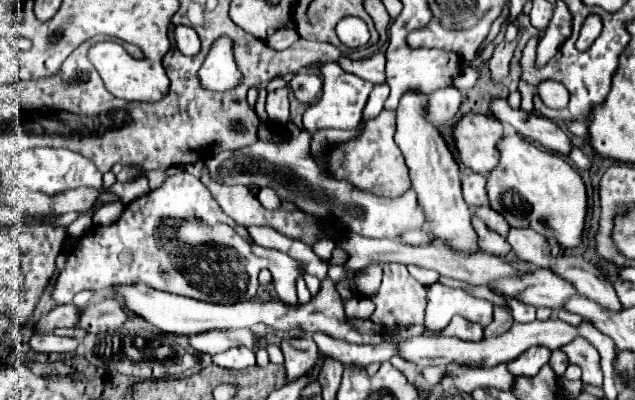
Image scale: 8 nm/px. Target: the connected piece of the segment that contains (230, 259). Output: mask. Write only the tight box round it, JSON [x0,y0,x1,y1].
[54,172,304,304]

